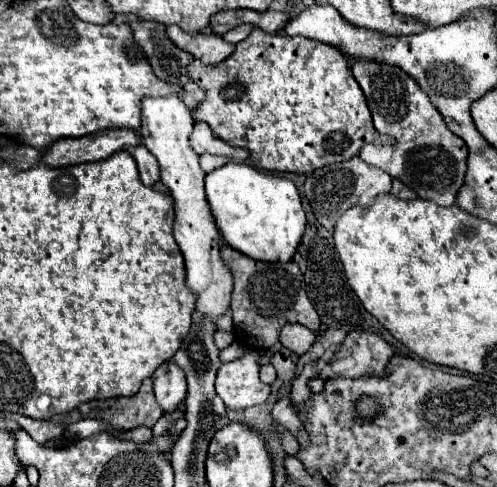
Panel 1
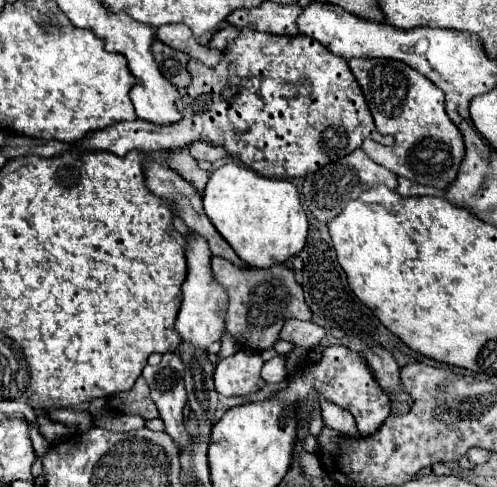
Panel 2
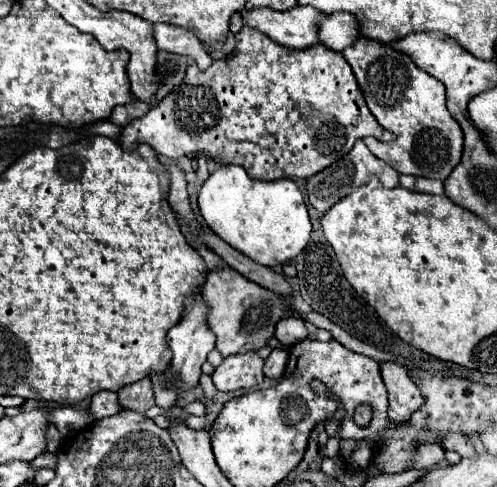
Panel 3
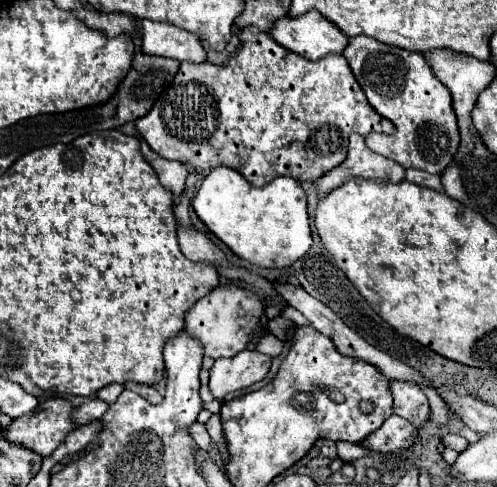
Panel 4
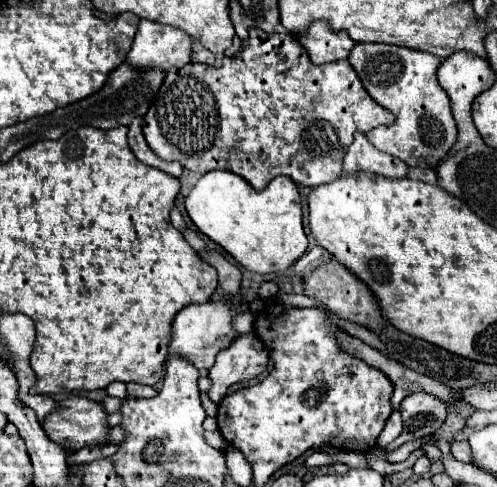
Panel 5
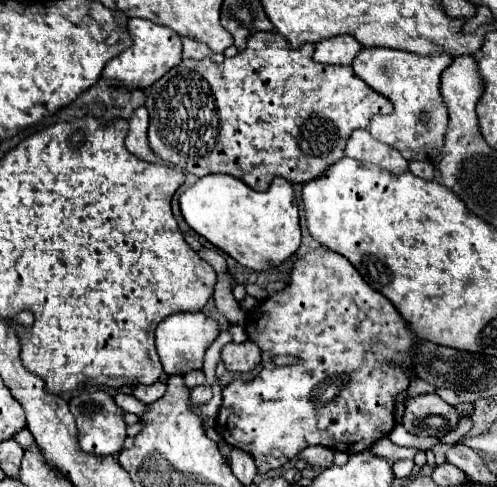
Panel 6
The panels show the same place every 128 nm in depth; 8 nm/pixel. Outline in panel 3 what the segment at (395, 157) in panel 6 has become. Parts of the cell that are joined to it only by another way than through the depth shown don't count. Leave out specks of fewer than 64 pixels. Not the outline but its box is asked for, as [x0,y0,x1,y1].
[306,140,400,214]

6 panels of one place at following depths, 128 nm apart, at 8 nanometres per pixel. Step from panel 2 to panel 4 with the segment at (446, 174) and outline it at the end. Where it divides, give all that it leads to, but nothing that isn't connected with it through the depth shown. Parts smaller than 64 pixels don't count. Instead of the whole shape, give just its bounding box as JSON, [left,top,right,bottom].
[344,36,460,174]

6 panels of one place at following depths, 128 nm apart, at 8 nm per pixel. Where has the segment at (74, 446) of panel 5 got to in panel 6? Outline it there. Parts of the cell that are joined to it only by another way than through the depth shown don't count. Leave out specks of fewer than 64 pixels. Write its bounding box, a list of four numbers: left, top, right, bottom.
[70,390,126,456]

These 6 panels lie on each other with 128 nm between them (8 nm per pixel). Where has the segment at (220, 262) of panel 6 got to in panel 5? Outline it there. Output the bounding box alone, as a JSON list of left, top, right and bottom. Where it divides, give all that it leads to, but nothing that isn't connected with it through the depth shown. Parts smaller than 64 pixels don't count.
[184,228,206,252]

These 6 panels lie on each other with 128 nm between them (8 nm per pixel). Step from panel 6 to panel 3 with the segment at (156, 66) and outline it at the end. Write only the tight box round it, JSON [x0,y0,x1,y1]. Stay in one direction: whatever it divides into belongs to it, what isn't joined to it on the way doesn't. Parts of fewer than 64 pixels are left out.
[154,24,212,70]

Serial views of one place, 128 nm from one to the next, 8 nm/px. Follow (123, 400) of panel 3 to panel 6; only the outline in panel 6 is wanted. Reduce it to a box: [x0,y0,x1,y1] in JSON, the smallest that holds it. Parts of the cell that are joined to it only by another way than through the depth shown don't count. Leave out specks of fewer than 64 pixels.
[132,382,166,404]

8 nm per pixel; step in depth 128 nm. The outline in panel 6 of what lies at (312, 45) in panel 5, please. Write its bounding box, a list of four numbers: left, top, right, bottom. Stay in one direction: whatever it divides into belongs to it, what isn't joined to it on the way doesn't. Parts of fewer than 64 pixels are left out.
[314,34,362,64]

